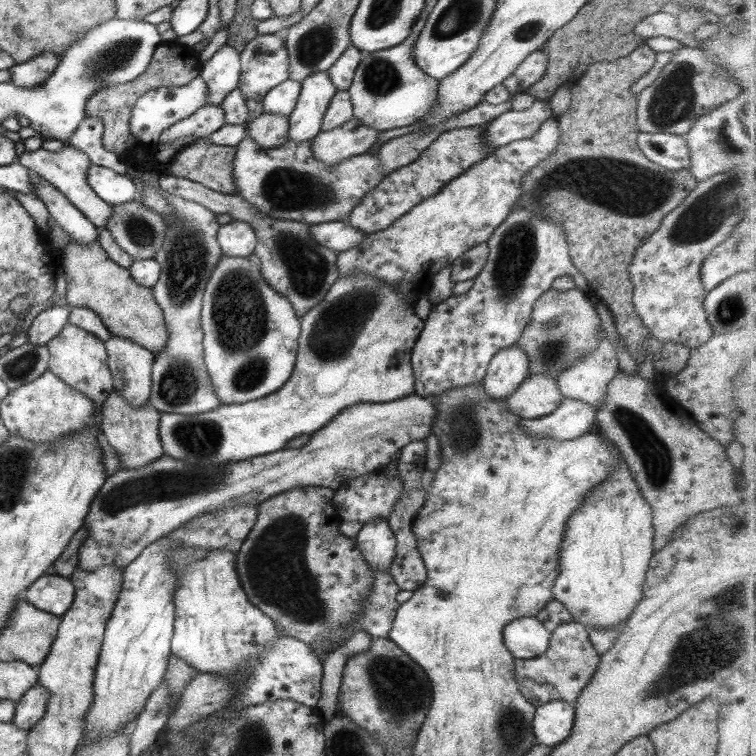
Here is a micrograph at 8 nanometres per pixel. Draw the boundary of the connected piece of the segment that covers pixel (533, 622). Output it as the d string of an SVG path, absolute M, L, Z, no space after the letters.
M523 616L505 624L501 635L513 659L533 659L545 652L550 633L534 617Z

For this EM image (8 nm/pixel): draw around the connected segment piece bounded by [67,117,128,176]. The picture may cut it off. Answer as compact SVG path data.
M85 117L83 121L79 122L79 127L71 134L71 137L67 139L67 145L87 155L89 163L112 170L121 176L125 175L128 167L126 163L119 160L115 154L103 149L102 132L101 119Z

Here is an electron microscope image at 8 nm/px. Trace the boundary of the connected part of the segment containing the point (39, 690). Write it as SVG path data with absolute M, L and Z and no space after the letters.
M36 680L36 683L16 702L11 723L15 728L28 732L45 714L46 700L48 692Z

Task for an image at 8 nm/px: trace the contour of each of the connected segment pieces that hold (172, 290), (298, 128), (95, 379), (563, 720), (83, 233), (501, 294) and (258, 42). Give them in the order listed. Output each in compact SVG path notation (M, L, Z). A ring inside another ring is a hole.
M159 186L157 188L163 199L174 208L174 212L163 218L166 226L164 241L154 257L160 273L150 289L153 300L161 309L167 338L162 351L153 356L148 402L160 413L201 414L222 404L213 392L212 382L202 360L203 333L200 329L202 292L210 272L217 266L219 256L222 256L216 241L220 225L214 214L204 206L173 196Z
M327 71L309 73L299 83L298 99L287 118L287 142L315 138L335 91Z
M65 324L63 328L47 344L50 354L47 371L52 372L59 380L73 387L94 404L101 404L112 389L111 372L107 364L104 343L96 336L81 330L72 324Z
M550 700L534 710L531 732L536 744L552 748L567 739L573 729L574 705Z
M33 177L31 193L45 205L50 218L75 242L86 245L96 240L98 228L93 226L57 188L53 188L45 180Z
M513 209L486 240L487 261L474 278L472 287L463 294L452 294L439 304L431 306L409 359L414 378L414 395L421 398L437 396L450 388L481 381L493 354L516 344L529 320L533 303L550 288L555 278L569 275L576 289L587 291L584 276L577 272L568 256L565 233L559 223L553 222L553 219L531 214L529 210Z
M258 34L240 52L240 75L236 88L241 91L245 100L262 99L268 90L288 79L288 64L283 34Z

